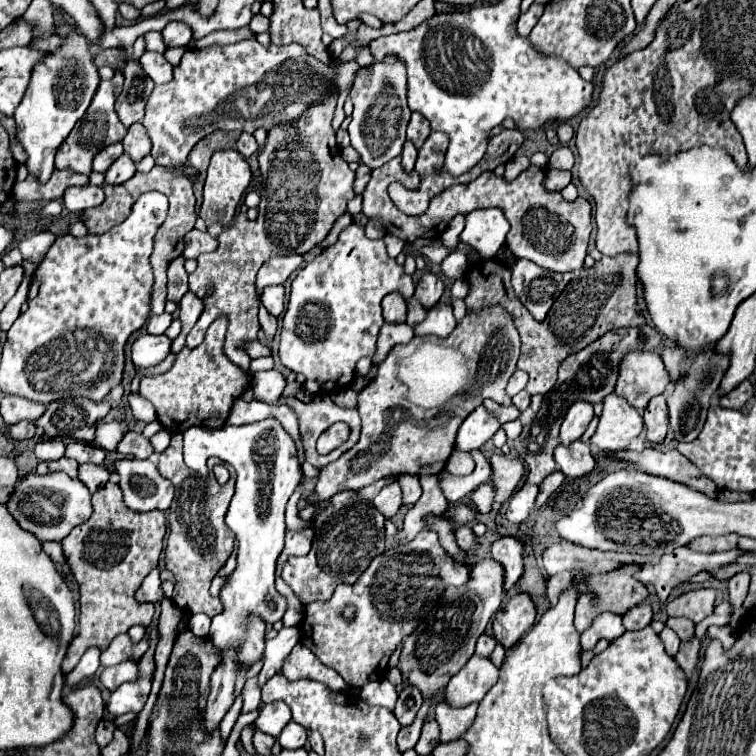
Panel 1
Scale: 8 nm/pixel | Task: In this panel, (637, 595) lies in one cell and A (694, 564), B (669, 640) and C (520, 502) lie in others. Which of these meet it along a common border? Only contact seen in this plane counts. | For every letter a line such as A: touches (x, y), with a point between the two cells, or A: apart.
A: touches (636, 578)
B: apart
C: apart

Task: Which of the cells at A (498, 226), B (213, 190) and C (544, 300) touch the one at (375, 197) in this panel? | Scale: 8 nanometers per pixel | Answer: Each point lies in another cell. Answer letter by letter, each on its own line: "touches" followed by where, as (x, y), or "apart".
A: touches (503, 214)
B: apart
C: touches (545, 268)

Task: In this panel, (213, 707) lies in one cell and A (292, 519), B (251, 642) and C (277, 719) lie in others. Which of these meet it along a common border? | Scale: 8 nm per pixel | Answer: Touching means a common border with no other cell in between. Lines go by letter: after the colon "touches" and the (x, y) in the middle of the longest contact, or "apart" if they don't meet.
A: touches (288, 500)
B: touches (246, 631)
C: apart

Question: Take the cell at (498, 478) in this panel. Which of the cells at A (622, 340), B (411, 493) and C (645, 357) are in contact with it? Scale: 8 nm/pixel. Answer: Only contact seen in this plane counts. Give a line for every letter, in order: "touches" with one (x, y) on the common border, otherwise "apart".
A: touches (524, 466)
B: apart
C: apart

